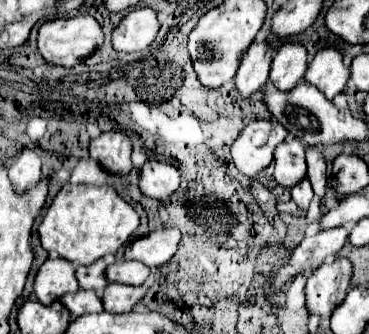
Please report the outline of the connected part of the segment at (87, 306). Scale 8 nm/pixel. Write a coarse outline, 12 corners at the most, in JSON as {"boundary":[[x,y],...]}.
{"boundary":[[90,290],[62,296],[72,318],[104,310]]}

